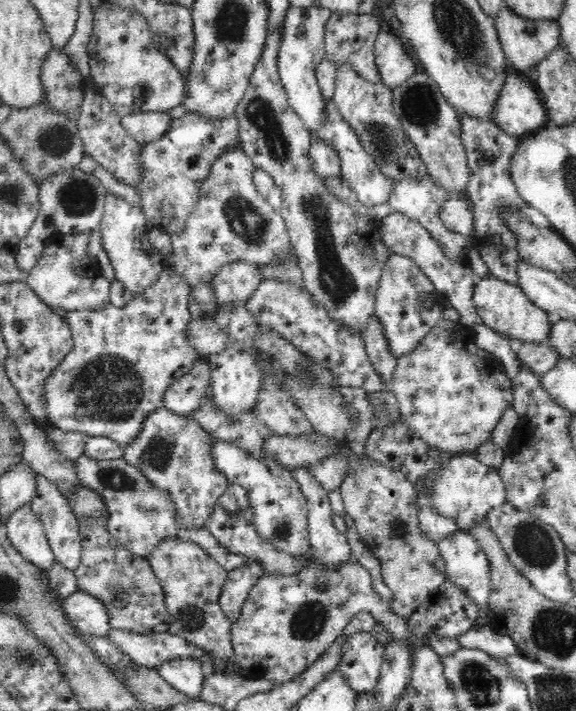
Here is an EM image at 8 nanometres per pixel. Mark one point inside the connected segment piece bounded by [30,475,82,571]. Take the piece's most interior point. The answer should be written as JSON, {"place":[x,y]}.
{"place":[60,525]}

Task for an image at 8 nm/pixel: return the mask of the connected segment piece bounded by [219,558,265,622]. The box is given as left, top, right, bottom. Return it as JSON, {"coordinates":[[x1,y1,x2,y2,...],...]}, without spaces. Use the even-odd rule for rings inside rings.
{"coordinates":[[248,558,245,565,233,569,227,574,219,603,232,622,236,622,240,618,242,605,248,598,251,588,264,574,263,566,251,558]]}

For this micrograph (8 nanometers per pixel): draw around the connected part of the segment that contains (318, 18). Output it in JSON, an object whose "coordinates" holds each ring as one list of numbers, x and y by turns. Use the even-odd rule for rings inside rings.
{"coordinates":[[290,6,283,20,282,43,279,46,277,62,279,77,287,92,288,104,311,132,319,129,326,120,327,101,322,96,316,78,316,69,318,64,325,59,325,26,332,14,334,13,331,10,324,7]]}

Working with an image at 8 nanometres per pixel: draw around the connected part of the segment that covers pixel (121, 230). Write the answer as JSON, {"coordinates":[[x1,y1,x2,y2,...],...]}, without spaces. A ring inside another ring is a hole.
{"coordinates":[[107,193,103,217,98,228,101,233,101,244,112,263,115,280,122,282,122,285,132,292,133,297,144,292,146,288,154,287,166,268,160,254,147,241,146,222,146,215,140,206,126,202,121,196]]}

